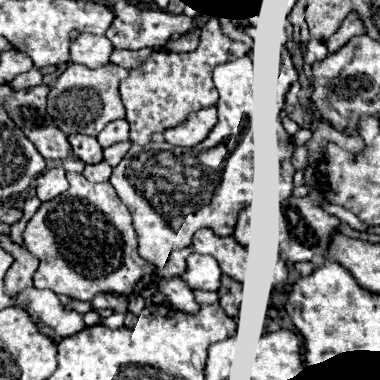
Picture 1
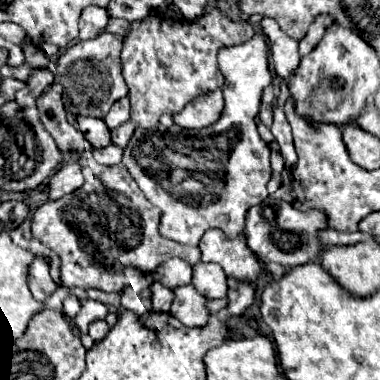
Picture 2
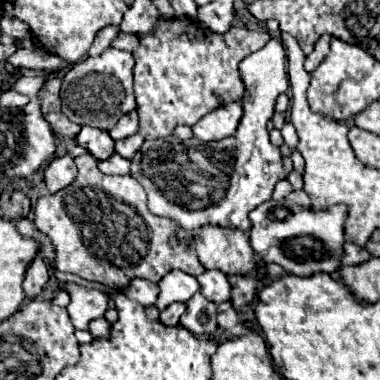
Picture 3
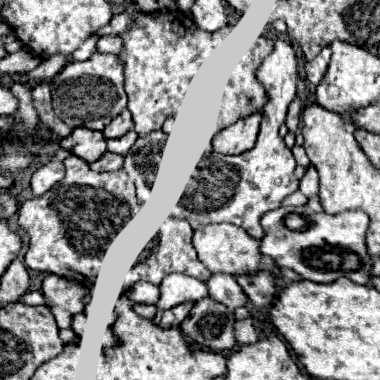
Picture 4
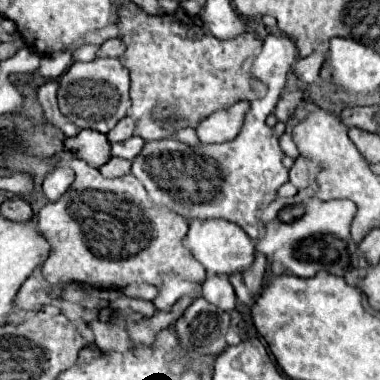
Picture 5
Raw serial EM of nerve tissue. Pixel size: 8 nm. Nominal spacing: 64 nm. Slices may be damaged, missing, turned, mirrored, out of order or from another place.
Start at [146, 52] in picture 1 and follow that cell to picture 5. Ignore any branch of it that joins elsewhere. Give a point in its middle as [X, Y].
[112, 49]

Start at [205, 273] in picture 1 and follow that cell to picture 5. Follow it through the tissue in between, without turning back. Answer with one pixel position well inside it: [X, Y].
[217, 290]

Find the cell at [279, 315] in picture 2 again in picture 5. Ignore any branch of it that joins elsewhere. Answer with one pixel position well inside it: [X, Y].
[315, 327]

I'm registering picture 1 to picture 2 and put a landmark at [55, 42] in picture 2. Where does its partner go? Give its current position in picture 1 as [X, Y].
[45, 65]

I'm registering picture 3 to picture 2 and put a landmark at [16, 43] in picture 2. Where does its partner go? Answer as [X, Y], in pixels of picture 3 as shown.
[21, 39]

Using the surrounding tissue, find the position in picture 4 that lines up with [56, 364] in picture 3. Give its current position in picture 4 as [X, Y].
[35, 357]

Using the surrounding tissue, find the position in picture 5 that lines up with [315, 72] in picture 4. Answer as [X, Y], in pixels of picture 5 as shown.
[309, 68]

